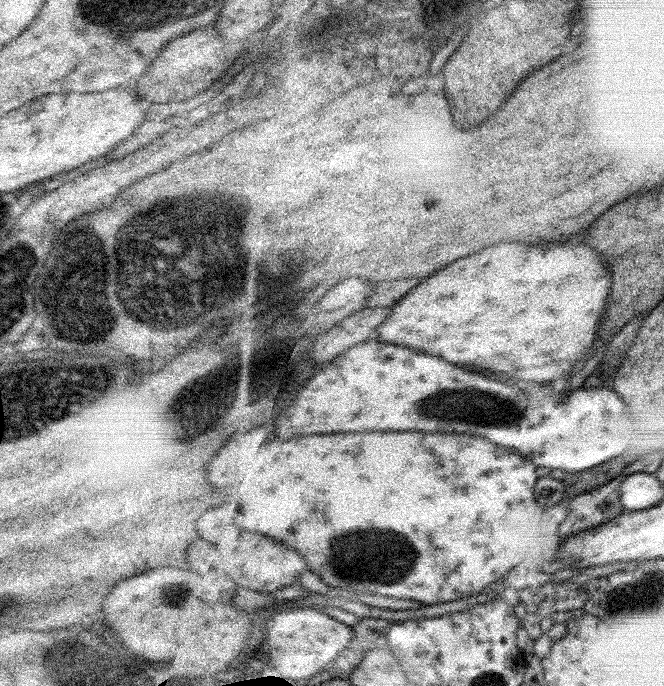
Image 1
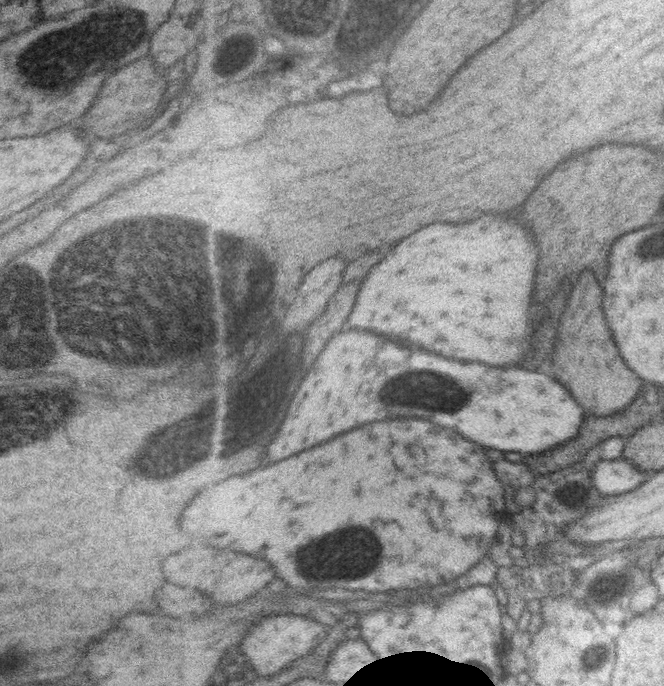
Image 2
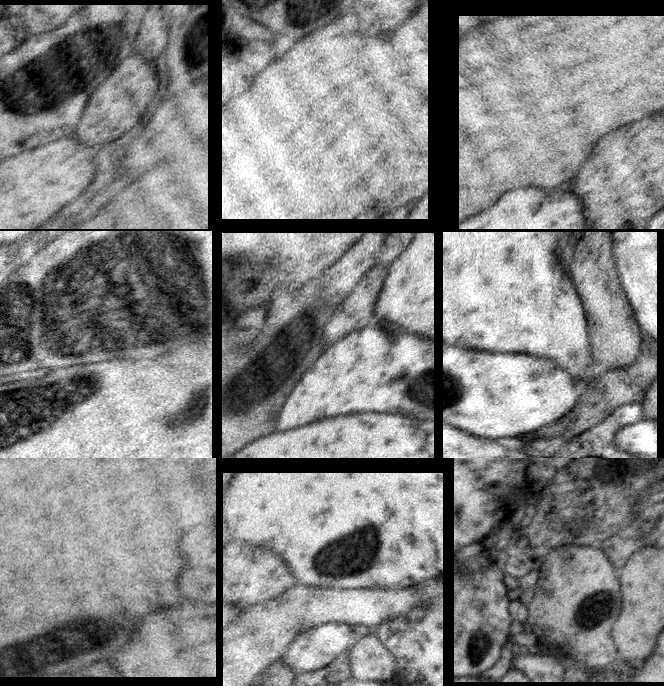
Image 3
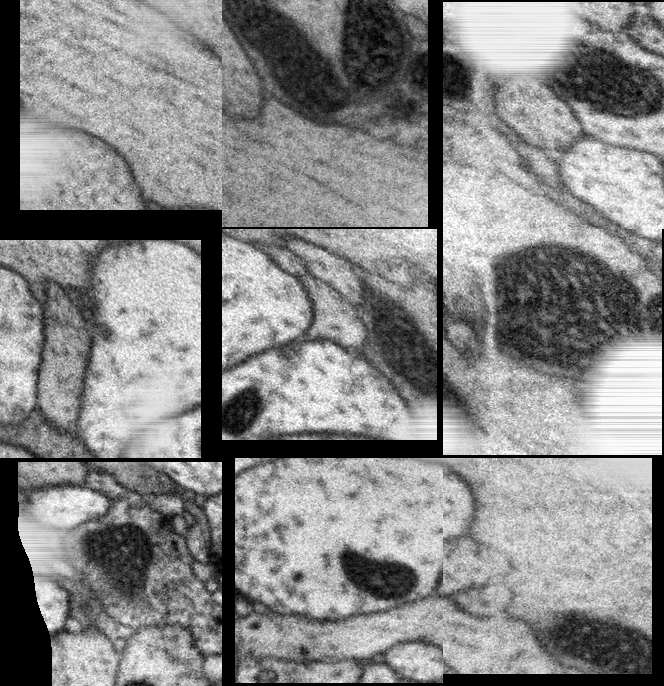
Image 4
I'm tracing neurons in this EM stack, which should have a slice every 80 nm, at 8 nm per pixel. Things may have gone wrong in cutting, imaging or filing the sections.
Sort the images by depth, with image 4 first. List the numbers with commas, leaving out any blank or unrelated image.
4, 3, 2, 1

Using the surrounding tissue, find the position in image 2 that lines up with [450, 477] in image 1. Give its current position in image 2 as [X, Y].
[400, 463]

